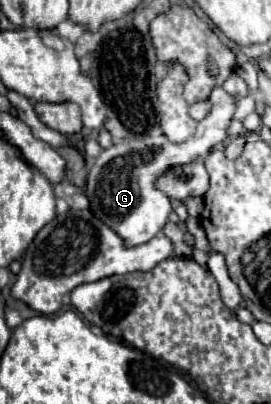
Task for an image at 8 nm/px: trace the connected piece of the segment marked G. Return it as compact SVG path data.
M216 87L210 95L214 99L212 111L198 123L196 133L192 139L184 143L172 143L170 139L164 139L164 135L152 135L152 139L142 141L130 141L130 143L114 143L96 157L96 163L92 165L88 173L88 185L86 195L90 199L92 213L106 225L110 225L126 245L140 245L150 241L154 235L158 235L168 221L168 215L172 213L172 203L164 191L156 189L156 179L164 175L164 171L192 163L198 157L206 157L214 145L224 143L228 137L226 129L234 115L234 99L220 87Z

